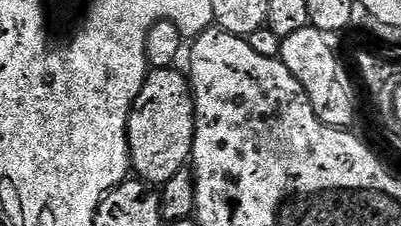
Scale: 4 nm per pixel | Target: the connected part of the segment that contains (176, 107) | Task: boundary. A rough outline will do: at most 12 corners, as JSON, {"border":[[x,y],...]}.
{"border":[[172,66],[133,102],[134,175],[161,186],[191,158],[195,99]]}

